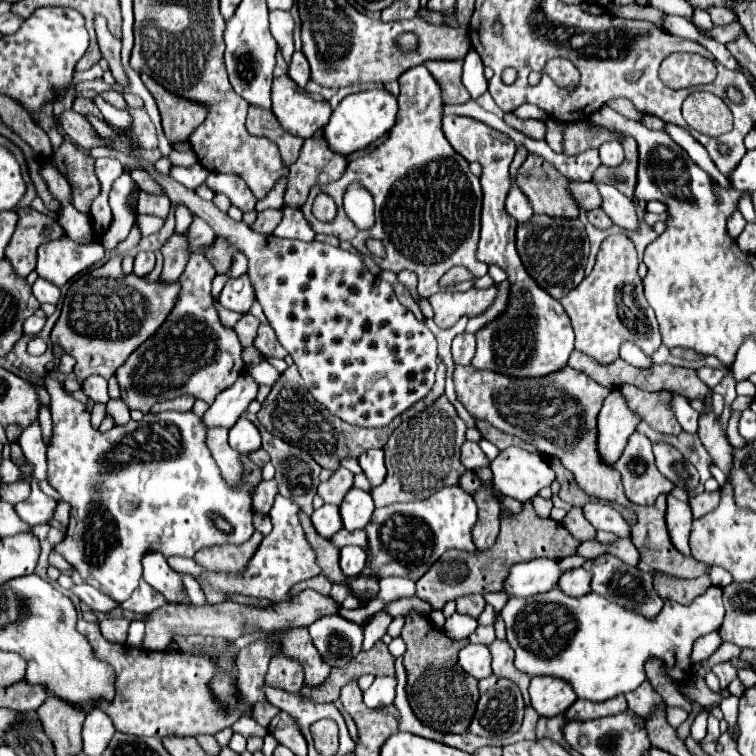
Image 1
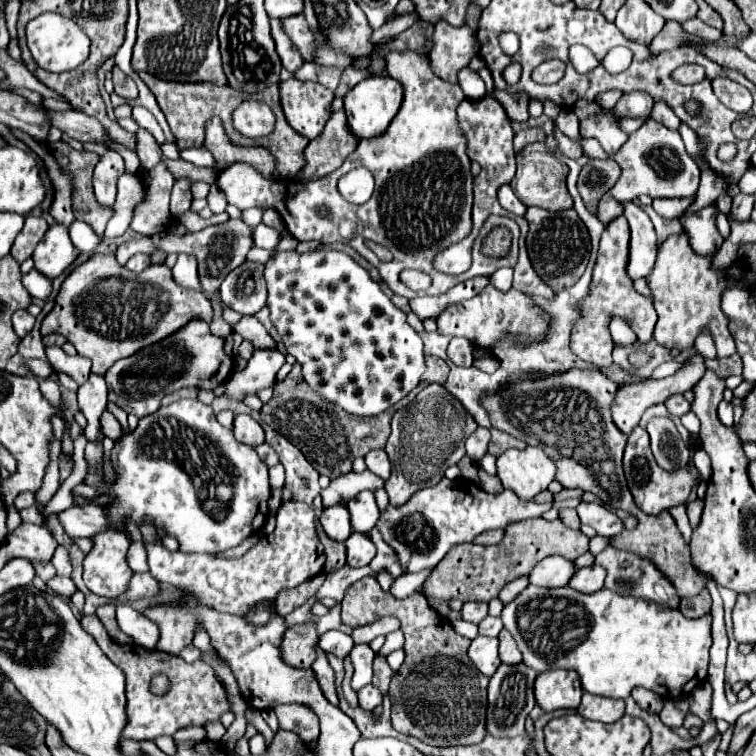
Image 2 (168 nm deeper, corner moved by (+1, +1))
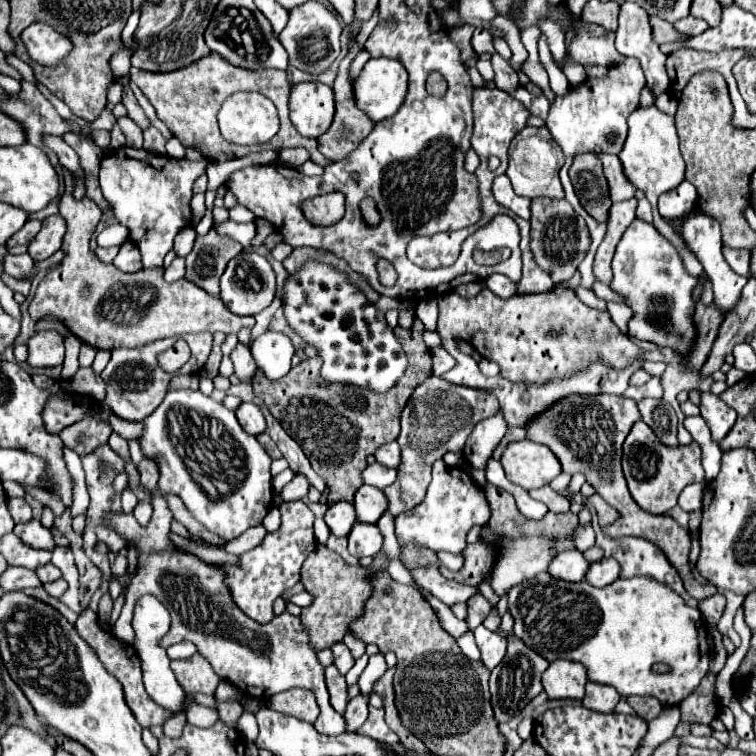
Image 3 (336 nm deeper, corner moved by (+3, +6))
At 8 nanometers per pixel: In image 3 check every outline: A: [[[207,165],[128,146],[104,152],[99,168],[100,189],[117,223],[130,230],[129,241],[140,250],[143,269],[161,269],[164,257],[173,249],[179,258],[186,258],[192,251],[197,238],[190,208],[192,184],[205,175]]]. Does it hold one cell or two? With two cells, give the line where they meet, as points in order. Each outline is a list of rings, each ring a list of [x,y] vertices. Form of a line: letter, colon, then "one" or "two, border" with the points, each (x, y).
A: two, border (193, 227), (189, 226), (175, 236), (172, 242), (173, 248)

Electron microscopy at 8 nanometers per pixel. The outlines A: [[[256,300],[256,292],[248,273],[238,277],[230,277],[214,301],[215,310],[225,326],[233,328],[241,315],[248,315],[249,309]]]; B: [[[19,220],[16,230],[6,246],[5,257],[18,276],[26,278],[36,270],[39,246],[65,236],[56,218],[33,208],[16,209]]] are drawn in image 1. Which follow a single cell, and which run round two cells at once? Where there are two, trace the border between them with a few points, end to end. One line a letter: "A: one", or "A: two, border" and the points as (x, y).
A: two, border (216, 300), (228, 309), (242, 314)
B: one

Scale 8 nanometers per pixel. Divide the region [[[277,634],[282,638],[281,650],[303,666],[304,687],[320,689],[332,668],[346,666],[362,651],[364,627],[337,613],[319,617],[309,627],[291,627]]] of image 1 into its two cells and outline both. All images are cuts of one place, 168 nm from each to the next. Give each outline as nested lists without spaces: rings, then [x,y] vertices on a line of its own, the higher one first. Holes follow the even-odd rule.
[[[339,613],[319,617],[308,627],[308,632],[315,648],[323,657],[324,663],[328,664],[328,667],[346,666],[362,651],[364,627],[355,622],[350,622],[344,617],[342,618]]]
[[[291,627],[277,634],[282,638],[281,650],[303,666],[304,687],[320,689],[330,676],[332,667],[324,663],[312,642],[308,627]]]

